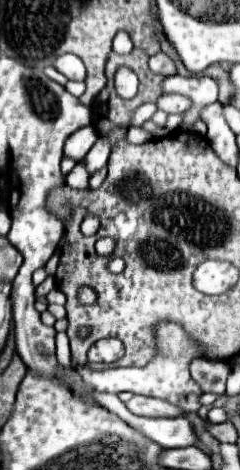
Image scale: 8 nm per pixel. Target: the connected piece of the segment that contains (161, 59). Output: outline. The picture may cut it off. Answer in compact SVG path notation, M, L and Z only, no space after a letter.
M156 53L154 57L150 57L150 69L152 69L154 73L164 75L164 77L176 73L176 65L174 65L172 59L168 59L164 53Z

